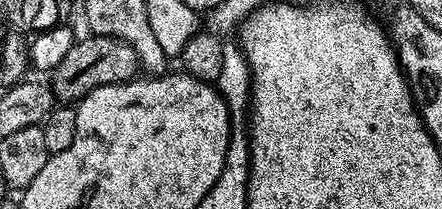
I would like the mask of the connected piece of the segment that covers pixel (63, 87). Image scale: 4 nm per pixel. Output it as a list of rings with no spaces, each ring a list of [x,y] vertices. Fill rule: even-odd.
[[[85,35],[70,47],[63,61],[51,72],[51,88],[54,98],[61,103],[76,103],[104,85],[118,85],[124,81],[134,80],[138,76],[139,66],[135,47],[123,43],[114,37]]]

